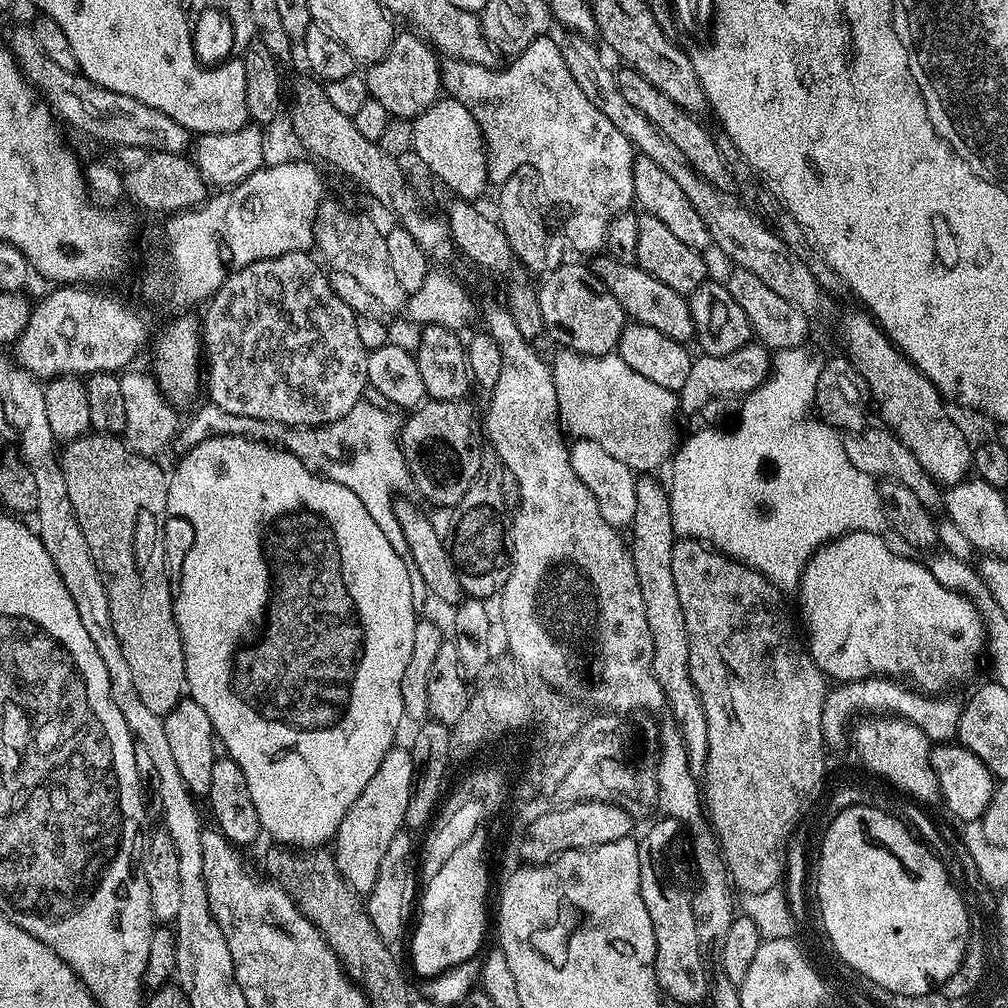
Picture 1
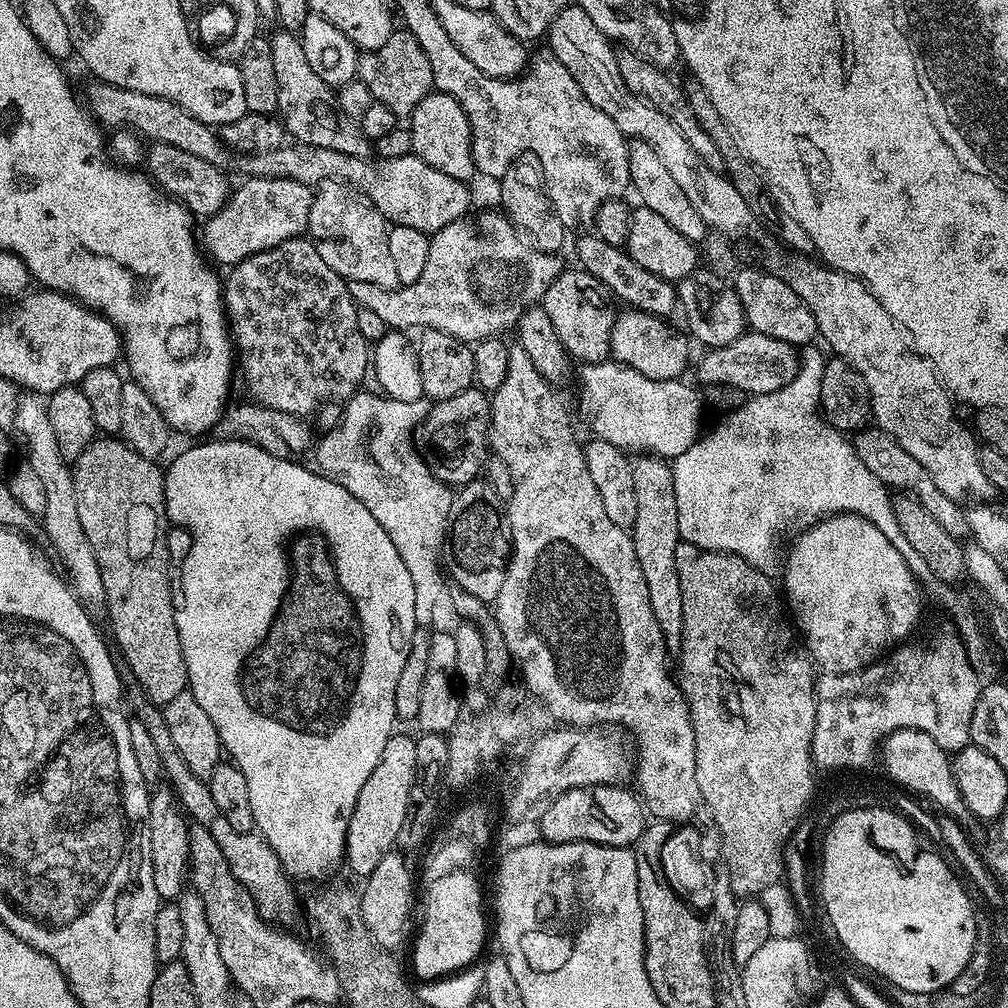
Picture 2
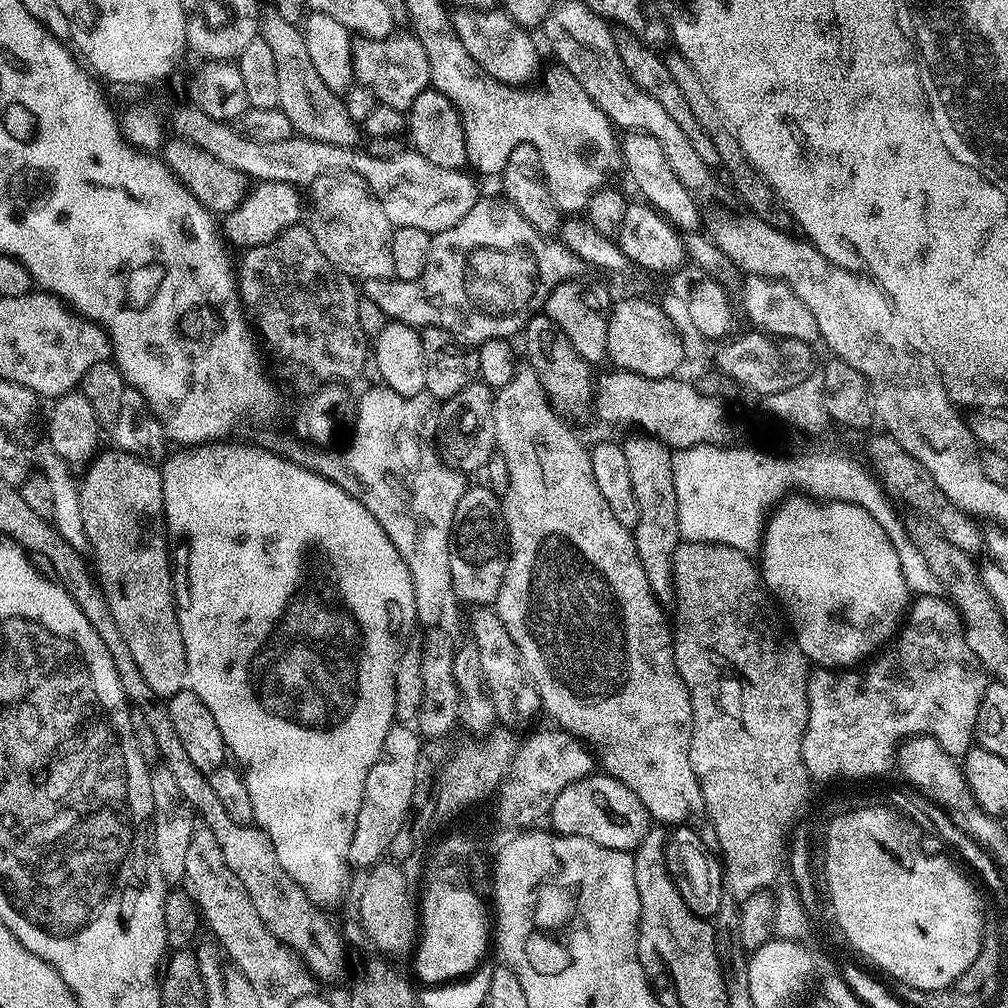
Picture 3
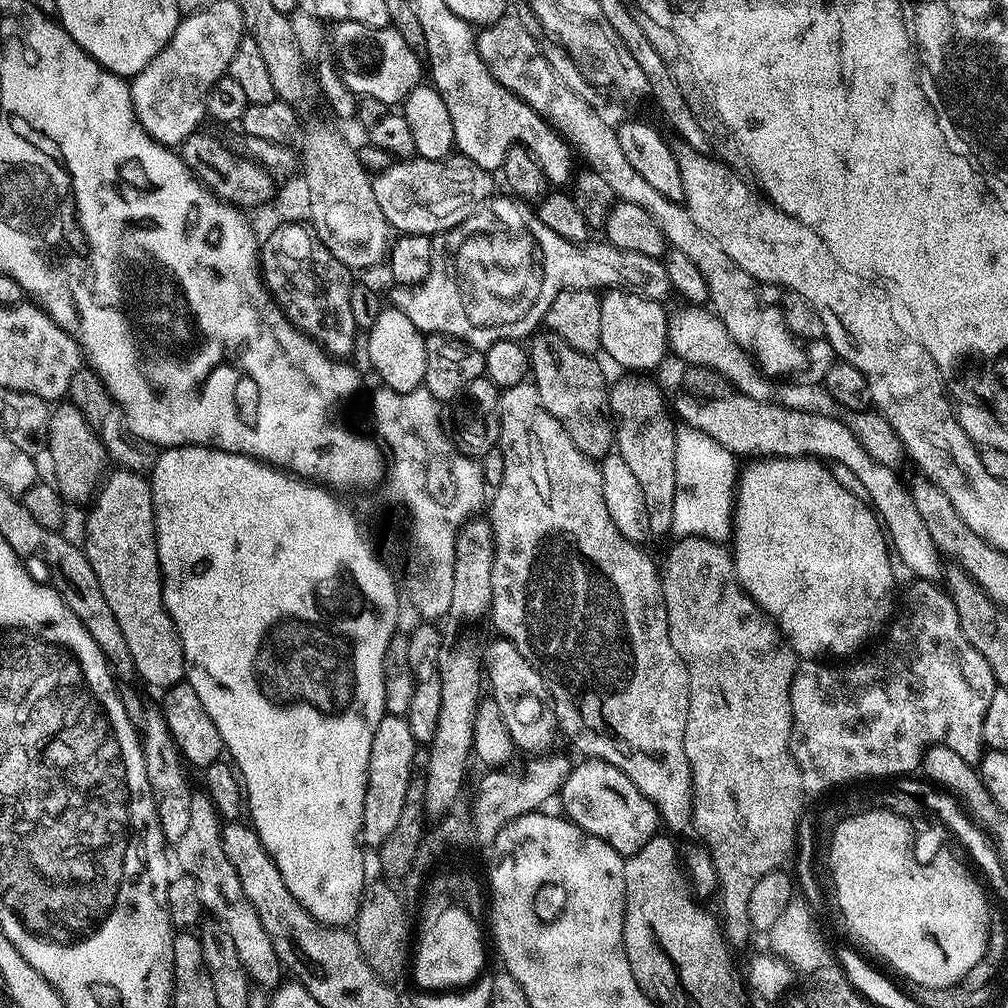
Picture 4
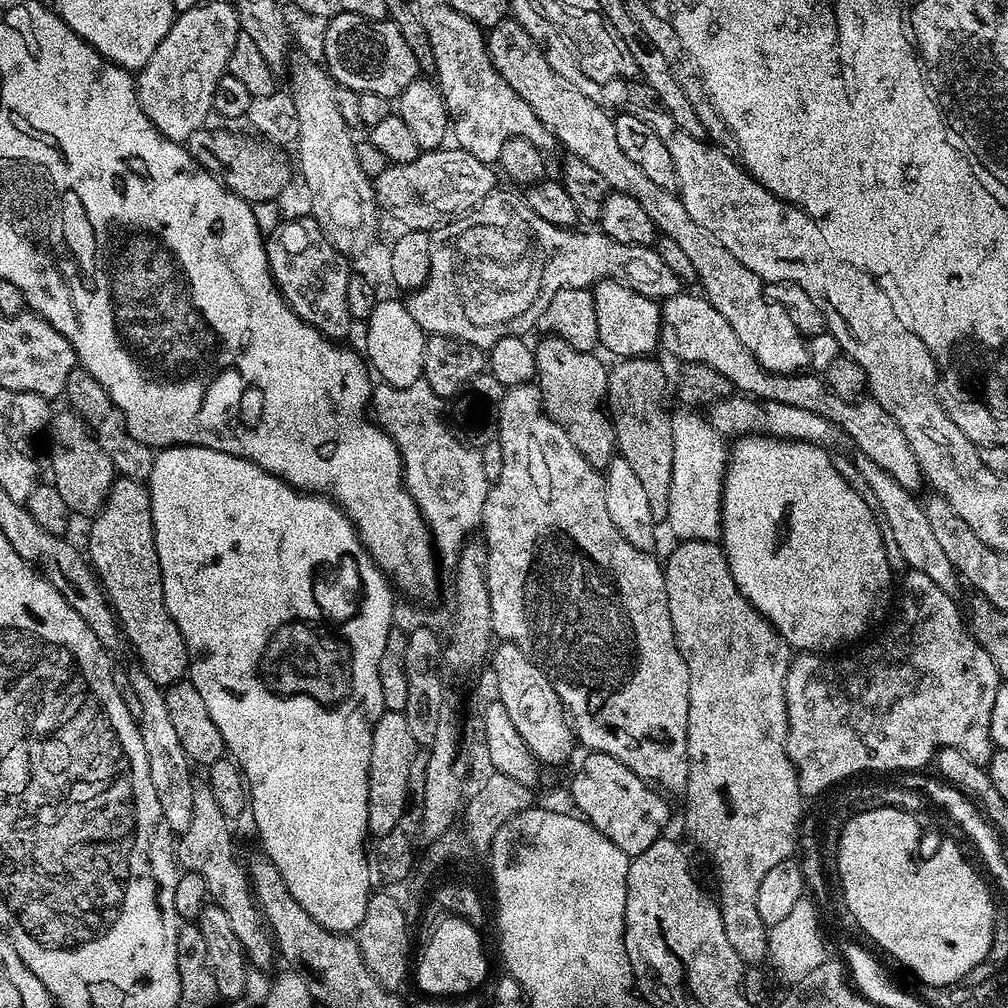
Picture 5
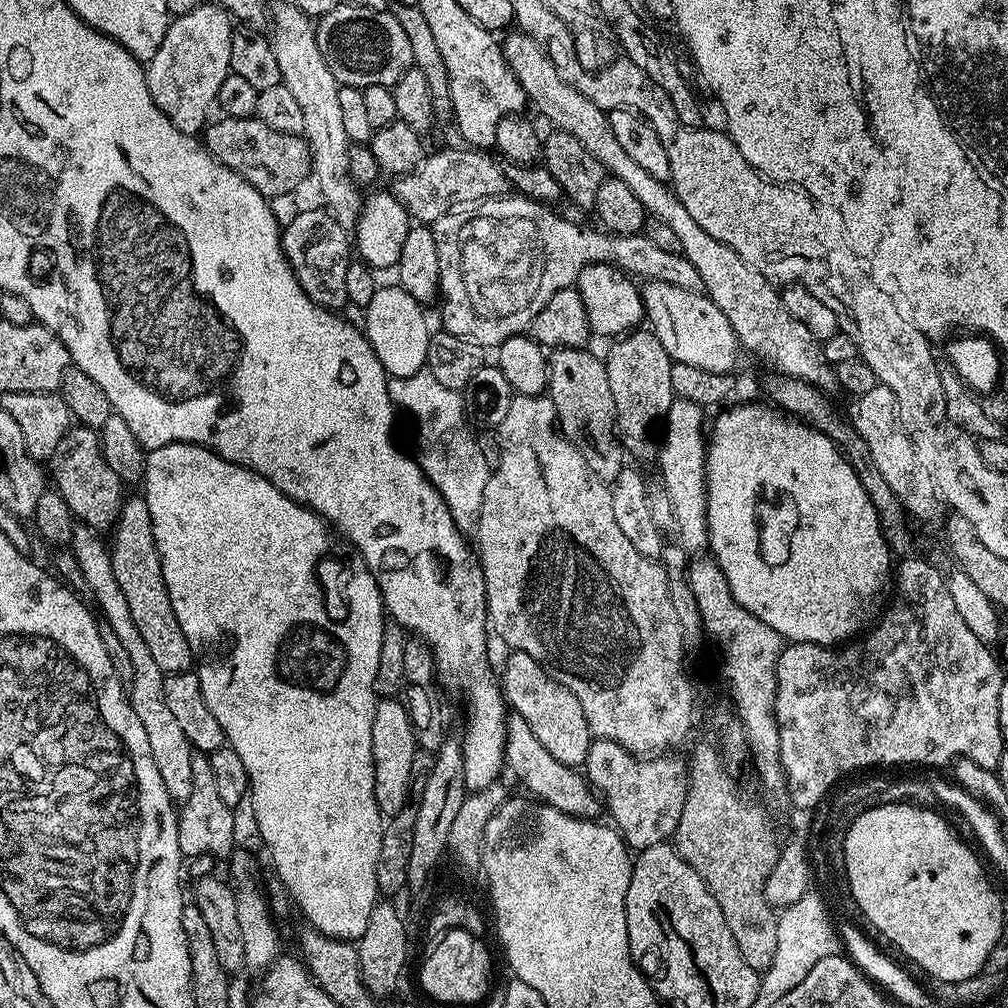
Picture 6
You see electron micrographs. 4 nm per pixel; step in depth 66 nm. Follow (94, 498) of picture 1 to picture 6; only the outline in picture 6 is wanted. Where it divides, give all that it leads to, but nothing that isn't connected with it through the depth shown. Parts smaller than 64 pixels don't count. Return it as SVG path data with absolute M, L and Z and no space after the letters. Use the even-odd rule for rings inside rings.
M129 495L125 499L111 536L110 555L114 578L118 578L122 594L126 594L130 615L134 617L134 623L138 625L146 647L150 649L150 658L154 658L154 662L158 662L158 666L166 674L189 671L193 667L194 657L190 642L186 642L186 634L182 634L182 626L178 626L178 618L174 618L174 606L170 606L170 594L166 590L162 562L154 542L150 510L143 495Z

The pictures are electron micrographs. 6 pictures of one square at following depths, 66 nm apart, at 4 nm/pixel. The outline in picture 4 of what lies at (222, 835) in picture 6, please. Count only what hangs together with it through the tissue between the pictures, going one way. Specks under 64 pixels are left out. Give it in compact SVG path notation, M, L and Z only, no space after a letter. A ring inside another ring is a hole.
M193 795L190 802L190 827L186 834L174 846L174 860L189 876L195 890L200 895L203 911L217 924L221 924L230 934L234 947L238 950L238 958L242 958L242 966L247 970L253 985L261 984L264 988L275 989L281 983L282 965L274 946L270 942L270 934L262 926L250 898L246 898L246 890L242 890L242 882L238 882L238 874L234 866L230 866L230 858L226 858L226 850L222 850L220 829L222 821L216 813L207 795Z

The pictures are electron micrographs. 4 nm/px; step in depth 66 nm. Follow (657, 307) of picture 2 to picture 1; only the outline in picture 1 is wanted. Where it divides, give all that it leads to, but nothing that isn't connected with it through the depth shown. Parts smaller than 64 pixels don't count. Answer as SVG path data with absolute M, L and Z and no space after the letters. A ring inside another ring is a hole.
M607 254L597 255L595 260L596 275L600 277L606 290L610 290L614 298L618 298L618 306L622 306L629 321L642 326L654 326L654 330L666 334L666 338L674 338L682 345L687 345L695 337L694 318L690 318L690 306L685 293L670 290L666 282L658 282L658 278L642 270L637 263L623 264Z

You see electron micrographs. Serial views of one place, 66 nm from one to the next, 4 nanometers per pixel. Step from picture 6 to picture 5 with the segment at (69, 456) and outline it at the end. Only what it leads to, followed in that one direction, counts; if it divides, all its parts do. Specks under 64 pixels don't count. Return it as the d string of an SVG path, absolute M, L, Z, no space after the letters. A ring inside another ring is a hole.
M71 410L57 411L52 418L52 476L51 484L66 501L69 513L81 512L85 518L100 511L112 483L118 479L116 467L106 458L106 450L94 435L93 429L85 424L81 416Z

